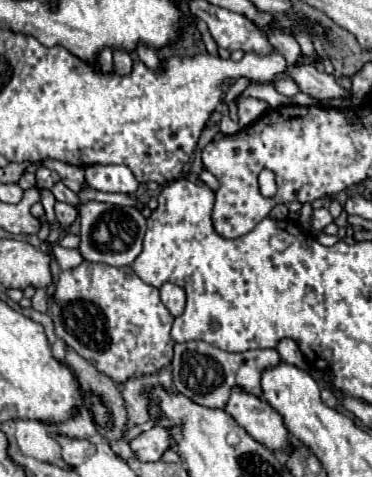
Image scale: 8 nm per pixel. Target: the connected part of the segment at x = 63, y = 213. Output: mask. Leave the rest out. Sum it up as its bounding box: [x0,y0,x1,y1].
[55,202,75,232]

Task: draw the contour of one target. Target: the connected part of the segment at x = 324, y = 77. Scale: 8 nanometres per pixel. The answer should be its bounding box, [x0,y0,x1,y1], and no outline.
[287,66,349,100]

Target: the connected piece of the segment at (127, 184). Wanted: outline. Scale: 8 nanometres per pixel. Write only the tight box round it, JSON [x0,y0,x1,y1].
[85,166,139,194]

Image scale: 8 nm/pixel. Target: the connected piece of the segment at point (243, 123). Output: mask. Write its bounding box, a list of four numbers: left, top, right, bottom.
[237,98,269,128]

